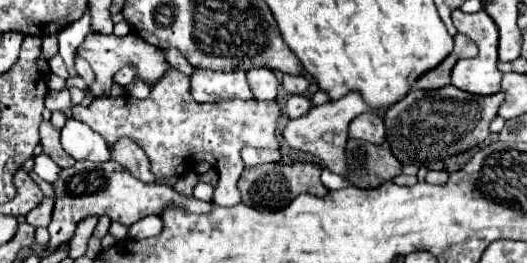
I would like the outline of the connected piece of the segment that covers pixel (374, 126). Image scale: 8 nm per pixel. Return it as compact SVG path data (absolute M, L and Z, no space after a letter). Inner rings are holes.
M371 112L357 116L349 124L349 136L359 138L359 140L367 140L367 142L373 142L373 144L381 144L385 140L383 118L377 116L377 114L371 114Z

